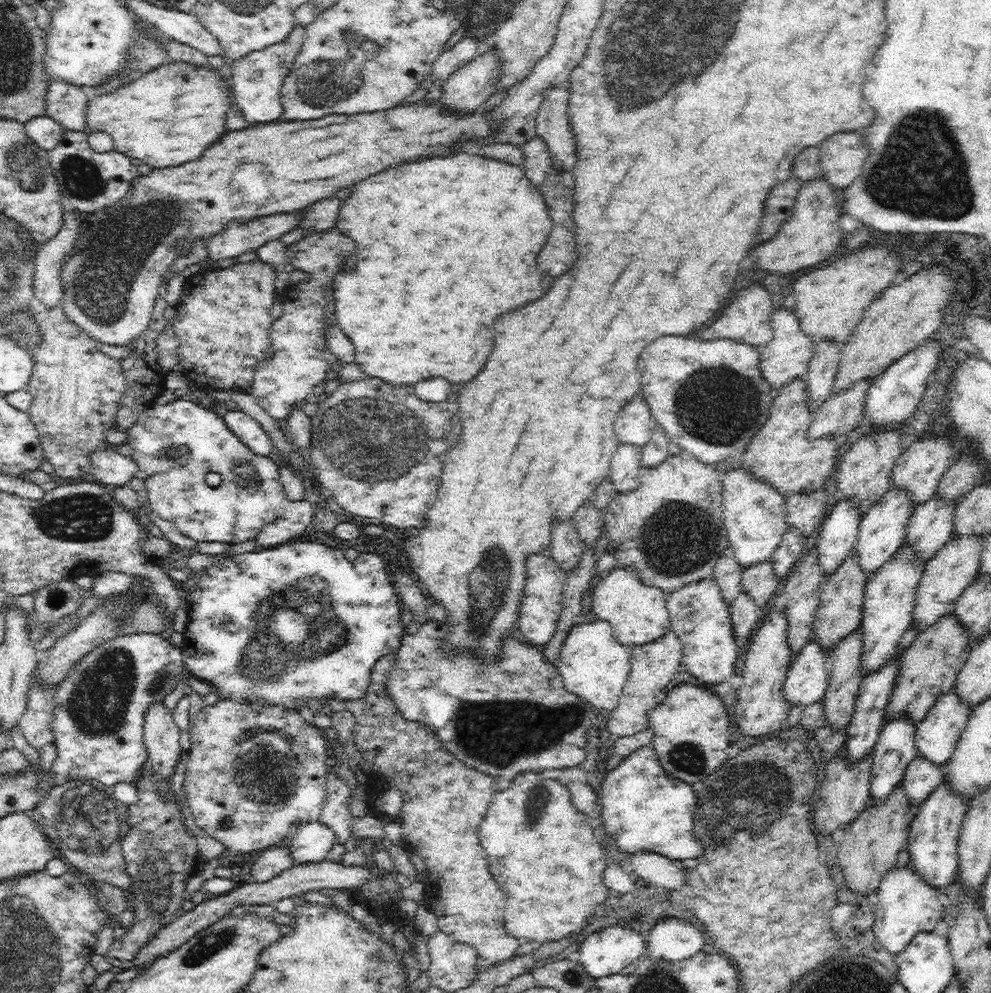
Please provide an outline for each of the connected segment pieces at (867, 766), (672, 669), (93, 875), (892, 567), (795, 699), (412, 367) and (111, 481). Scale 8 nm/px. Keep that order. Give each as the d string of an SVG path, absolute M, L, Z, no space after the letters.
M845 746L841 747L835 757L826 763L826 780L818 785L814 798L814 806L816 806L814 820L816 820L816 828L822 834L833 835L836 830L844 829L865 810L870 802L872 763L870 755L860 758L860 762L851 762L851 759L847 758Z
M668 630L668 634L661 635L652 642L632 646L630 651L629 677L619 696L616 708L607 714L606 720L605 733L616 734L618 737L632 736L648 728L648 713L659 704L656 692L665 692L670 687L670 682L675 678L677 668L680 666L683 646L680 639Z
M62 779L36 806L31 816L70 869L87 874L95 882L107 882L129 892L132 879L125 869L124 855L121 853L122 826L124 818L127 818L127 806L116 800L113 791L114 788L99 781Z
M905 543L896 554L888 559L868 578L864 593L861 630L863 631L863 653L861 656L864 674L884 666L892 654L896 654L896 644L900 642L906 628L913 623L912 611L916 606L916 593L925 569L919 562L914 546Z
M810 638L798 654L791 656L783 686L784 698L791 707L803 709L823 700L829 683L829 661L830 652L816 638Z
M456 152L452 155L446 155L436 158L430 158L430 160L422 160L422 162L412 162L412 164L404 164L400 168L388 168L386 172L380 172L376 176L370 176L366 180L362 180L360 184L354 186L354 192L348 196L348 200L344 202L342 206L342 212L338 215L338 220L335 226L338 226L337 230L344 230L344 234L348 234L348 238L352 238L356 242L356 272L352 274L336 274L336 278L333 278L334 296L336 296L336 316L338 316L338 322L342 326L342 330L348 334L354 350L356 350L356 364L360 365L360 369L368 376L374 376L376 378L382 378L386 382L391 383L392 386L408 386L408 384L416 384L420 380L428 380L428 378L434 378L434 376L442 376L446 380L450 380L452 384L460 384L460 382L470 382L482 368L484 368L484 362L488 358L488 354L492 352L492 346L494 346L494 320L504 314L504 312L510 312L518 306L524 306L536 298L542 298L542 286L540 286L540 272L538 272L538 266L536 266L536 258L538 258L538 252L542 250L542 246L546 244L548 240L548 232L552 230L552 220L548 216L548 207L545 203L543 194L539 191L538 186L534 186L530 179L526 176L523 165L513 165L502 160L496 160L495 158L488 158L482 156L478 152Z
M117 447L94 452L88 470L96 482L110 489L124 486L138 471L138 462L120 454Z

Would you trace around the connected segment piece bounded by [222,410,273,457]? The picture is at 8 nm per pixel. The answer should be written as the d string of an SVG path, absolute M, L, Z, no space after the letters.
M228 411L224 416L224 425L244 443L253 453L268 457L272 450L272 441L260 427L260 423L244 411Z

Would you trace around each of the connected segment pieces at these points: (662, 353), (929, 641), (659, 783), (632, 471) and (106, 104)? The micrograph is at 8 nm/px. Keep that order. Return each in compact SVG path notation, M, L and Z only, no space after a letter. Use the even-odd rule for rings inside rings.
M662 336L648 344L640 354L638 368L642 374L644 400L655 424L666 432L670 443L688 451L700 462L714 465L737 452L742 454L767 421L775 391L760 371L760 354L756 346L732 340L700 340L690 336Z
M946 614L936 624L918 632L915 641L899 660L899 673L885 710L884 720L888 721L897 715L906 714L912 722L918 724L928 714L928 710L940 694L946 694L955 688L957 674L964 666L973 643L967 627L955 617L955 614Z
M652 745L640 746L632 754L620 759L619 765L613 766L602 783L601 826L616 841L616 846L630 856L649 851L672 860L698 859L702 846L698 846L692 832L696 792L690 784L668 776L668 772L662 768Z
M620 443L612 455L609 478L618 493L636 490L640 486L640 468L643 448L640 446Z
M184 61L166 62L116 90L116 94L98 94L87 106L88 133L102 130L114 140L114 150L124 152L128 158L138 158L154 168L180 166L198 160L202 152L218 142L226 132L226 112L234 104L232 87L226 75L212 66L194 65Z

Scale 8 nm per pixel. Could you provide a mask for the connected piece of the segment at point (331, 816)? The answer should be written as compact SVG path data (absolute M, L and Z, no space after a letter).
M326 774L327 801L324 802L319 821L334 830L336 844L344 845L350 838L350 826L354 820L350 814L350 788L334 774Z

